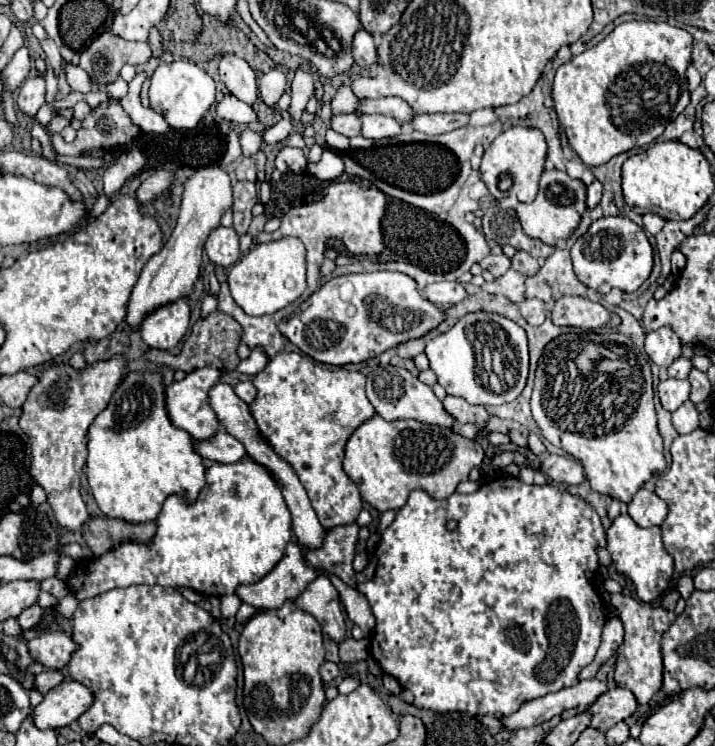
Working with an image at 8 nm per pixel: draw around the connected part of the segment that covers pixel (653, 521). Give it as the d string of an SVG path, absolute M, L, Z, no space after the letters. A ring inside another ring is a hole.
M639 488L639 492L633 496L627 508L629 508L627 510L629 516L641 528L659 526L667 516L667 504L653 490L647 488Z

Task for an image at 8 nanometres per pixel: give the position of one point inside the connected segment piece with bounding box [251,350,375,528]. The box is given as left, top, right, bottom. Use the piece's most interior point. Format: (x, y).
(307, 411)

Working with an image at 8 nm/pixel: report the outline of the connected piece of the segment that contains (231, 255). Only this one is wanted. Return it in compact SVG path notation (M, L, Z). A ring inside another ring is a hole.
M215 228L207 242L205 252L215 266L233 266L239 260L239 236L233 228Z

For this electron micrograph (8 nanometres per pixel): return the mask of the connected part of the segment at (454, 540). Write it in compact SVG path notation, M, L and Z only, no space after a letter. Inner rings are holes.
M503 476L483 484L473 494L455 492L445 502L431 498L423 490L415 490L411 492L409 502L401 510L397 510L393 524L381 534L381 542L375 550L375 562L367 564L363 572L357 572L355 588L367 598L375 616L371 654L387 674L397 678L399 684L415 696L413 704L417 708L427 708L433 712L469 712L503 718L517 712L519 706L529 700L575 686L579 682L579 672L593 662L605 626L603 600L599 596L599 558L595 550L597 546L605 546L605 528L599 520L599 514L585 500L571 496L569 492L561 492L553 484L527 486L519 478ZM451 518L457 520L457 528L453 532L445 528Z

